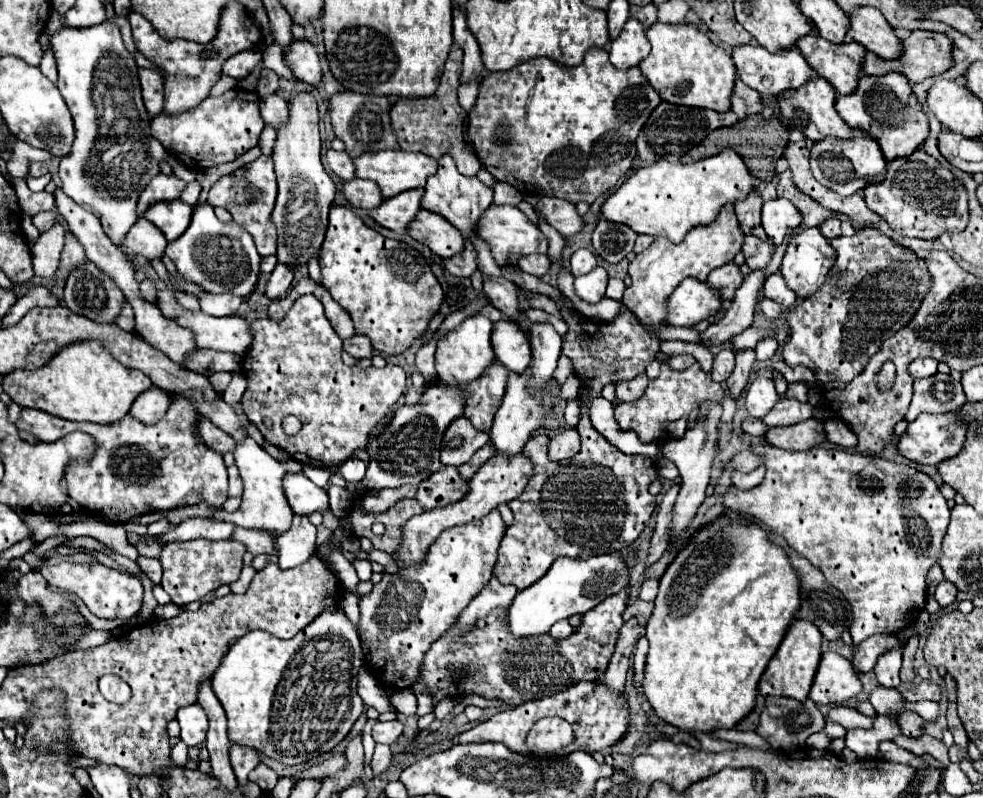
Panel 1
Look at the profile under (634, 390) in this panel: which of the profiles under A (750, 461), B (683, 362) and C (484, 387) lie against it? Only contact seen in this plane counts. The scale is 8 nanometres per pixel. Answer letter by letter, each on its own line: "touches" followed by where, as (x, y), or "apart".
A: apart
B: apart
C: apart

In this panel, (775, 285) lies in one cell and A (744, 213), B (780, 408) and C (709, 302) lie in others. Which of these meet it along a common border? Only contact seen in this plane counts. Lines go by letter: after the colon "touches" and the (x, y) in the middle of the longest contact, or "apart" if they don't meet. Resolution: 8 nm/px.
A: apart
B: apart
C: apart

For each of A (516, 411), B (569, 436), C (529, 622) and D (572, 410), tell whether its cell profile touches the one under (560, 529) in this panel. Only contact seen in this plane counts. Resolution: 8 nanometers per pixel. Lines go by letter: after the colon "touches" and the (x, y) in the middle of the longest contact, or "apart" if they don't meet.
A: touches (524, 443)
B: touches (573, 454)
C: touches (567, 557)
D: touches (579, 415)

